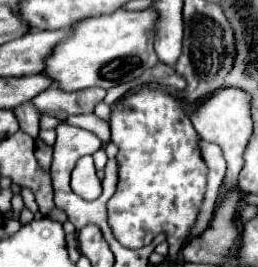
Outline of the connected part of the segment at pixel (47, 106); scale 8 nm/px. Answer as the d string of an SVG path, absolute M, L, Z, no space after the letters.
M89 87L89 89L81 89L81 91L73 91L73 93L65 93L61 89L47 89L43 93L39 93L31 103L37 105L37 109L41 113L53 115L61 121L65 121L69 115L81 115L81 113L93 113L95 105L103 101L105 97L105 89L101 87Z

